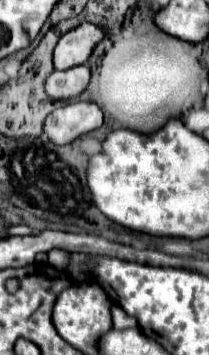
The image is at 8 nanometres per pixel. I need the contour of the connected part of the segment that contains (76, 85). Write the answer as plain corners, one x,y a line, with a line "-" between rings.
77,65
73,69
65,69
65,71
53,71
45,83
45,89
49,93
49,97
53,99
73,99
79,97
91,79
91,71
89,65

